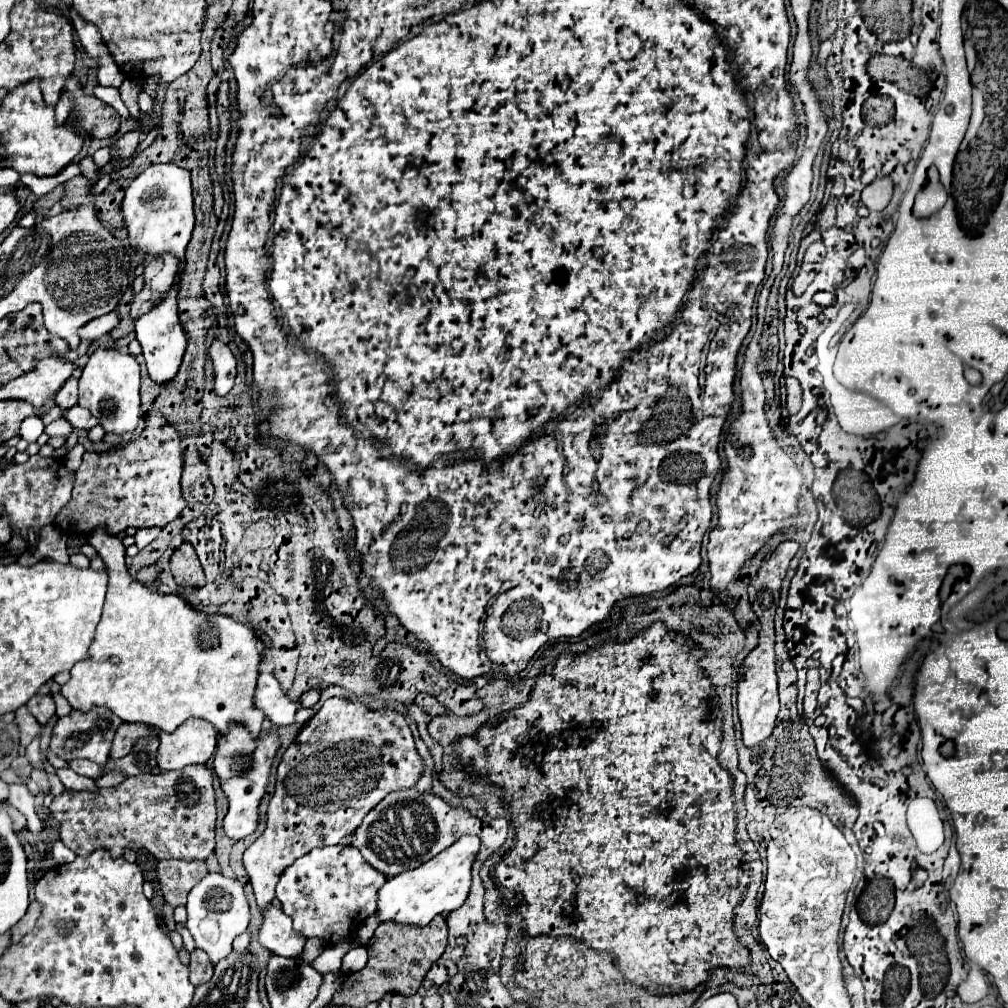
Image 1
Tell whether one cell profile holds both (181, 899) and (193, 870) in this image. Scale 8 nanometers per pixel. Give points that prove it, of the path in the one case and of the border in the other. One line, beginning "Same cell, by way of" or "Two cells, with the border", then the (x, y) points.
Same cell, by way of (185, 872)

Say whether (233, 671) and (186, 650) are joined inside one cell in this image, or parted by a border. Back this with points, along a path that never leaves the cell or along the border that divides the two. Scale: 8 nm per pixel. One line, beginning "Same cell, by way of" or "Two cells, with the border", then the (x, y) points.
Same cell, by way of (210, 660)

